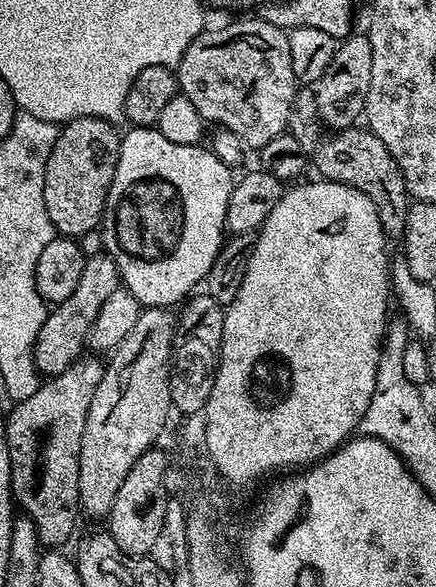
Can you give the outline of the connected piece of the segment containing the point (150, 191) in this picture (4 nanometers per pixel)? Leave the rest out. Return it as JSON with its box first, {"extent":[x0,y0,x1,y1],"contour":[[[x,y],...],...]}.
{"extent":[100,127,235,308],"contour":[[[131,127],[130,133],[122,136],[120,154],[116,162],[116,174],[112,178],[110,193],[106,199],[106,215],[103,216],[100,225],[103,234],[103,246],[107,256],[111,256],[116,262],[119,274],[122,275],[122,284],[137,300],[148,308],[170,308],[183,303],[195,291],[194,288],[205,281],[210,272],[212,262],[216,262],[218,251],[222,248],[226,231],[226,211],[228,210],[228,198],[230,191],[235,186],[235,181],[230,180],[231,169],[224,161],[216,156],[209,147],[194,145],[177,145],[164,138],[164,134],[157,127]]]}

